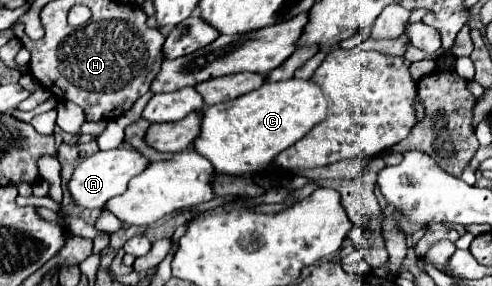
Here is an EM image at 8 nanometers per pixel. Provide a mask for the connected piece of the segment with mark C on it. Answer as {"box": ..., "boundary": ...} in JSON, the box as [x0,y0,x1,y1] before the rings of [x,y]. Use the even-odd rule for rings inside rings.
{"box":[194,78,328,172],"boundary":[[[300,78],[266,82],[254,92],[204,108],[202,130],[194,148],[214,164],[216,172],[256,172],[266,168],[282,150],[304,138],[326,114],[328,102],[316,82]]]}

